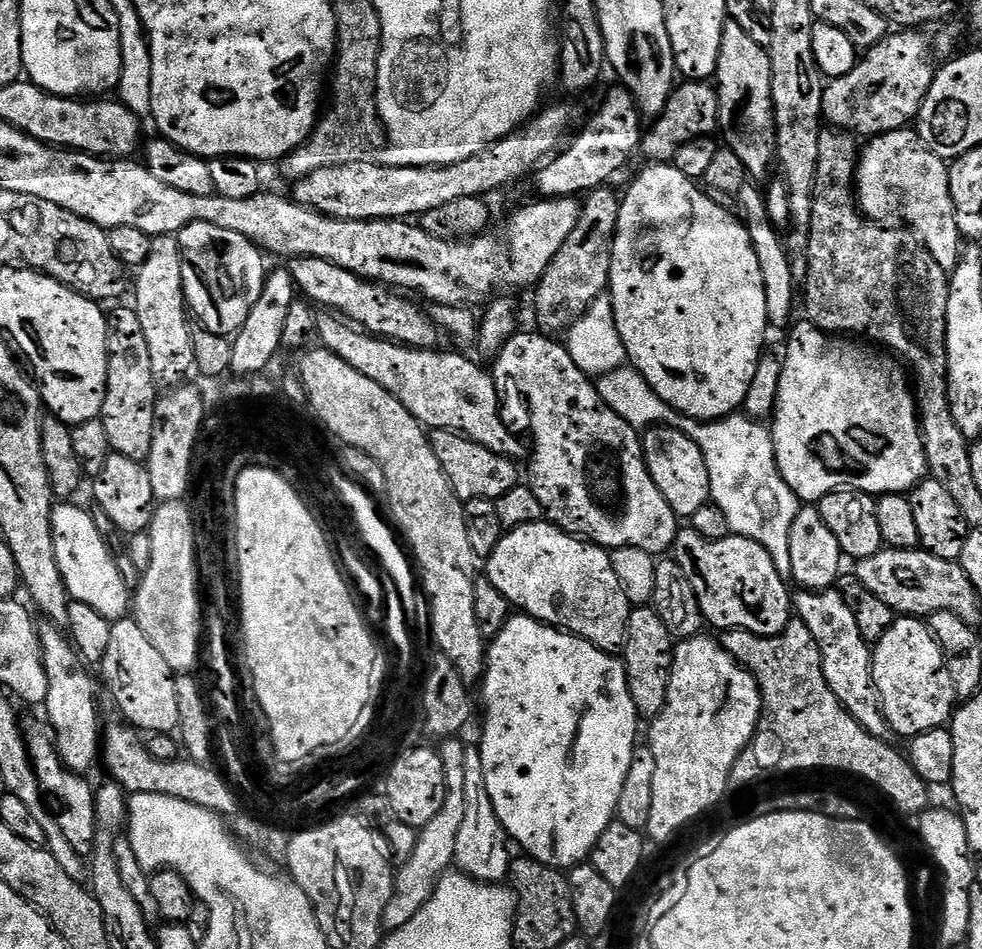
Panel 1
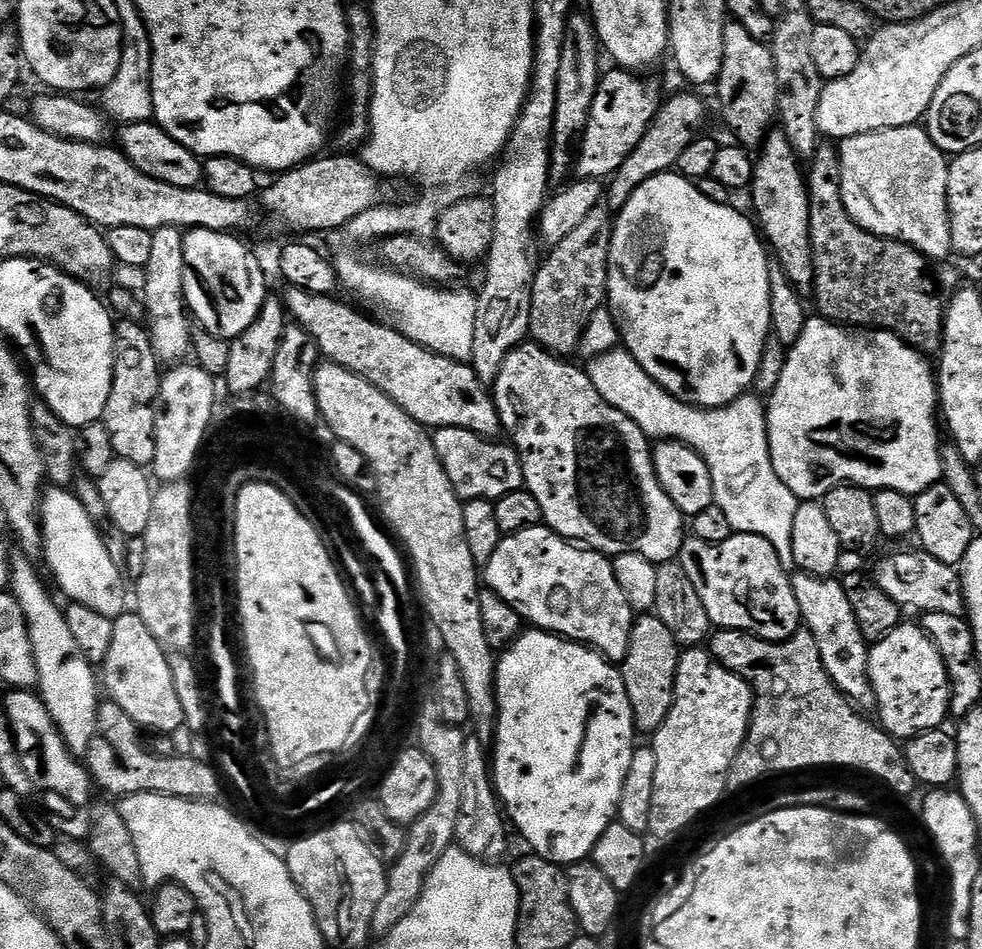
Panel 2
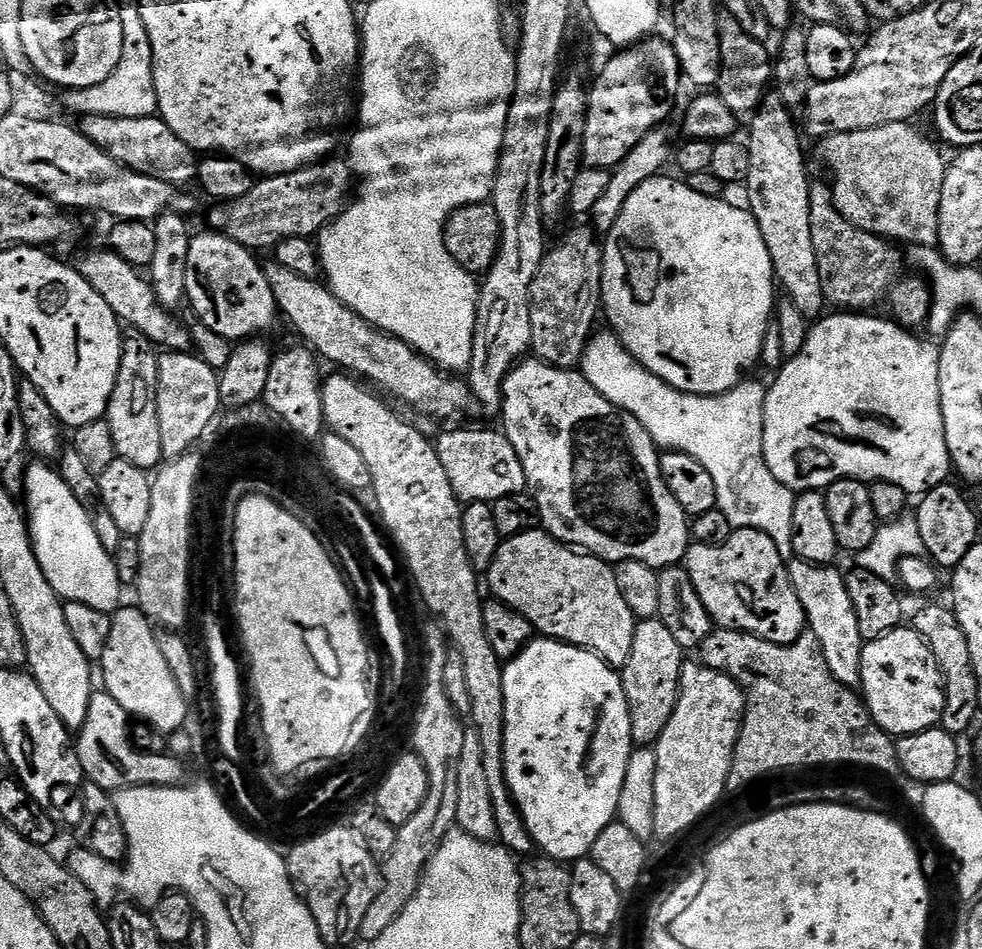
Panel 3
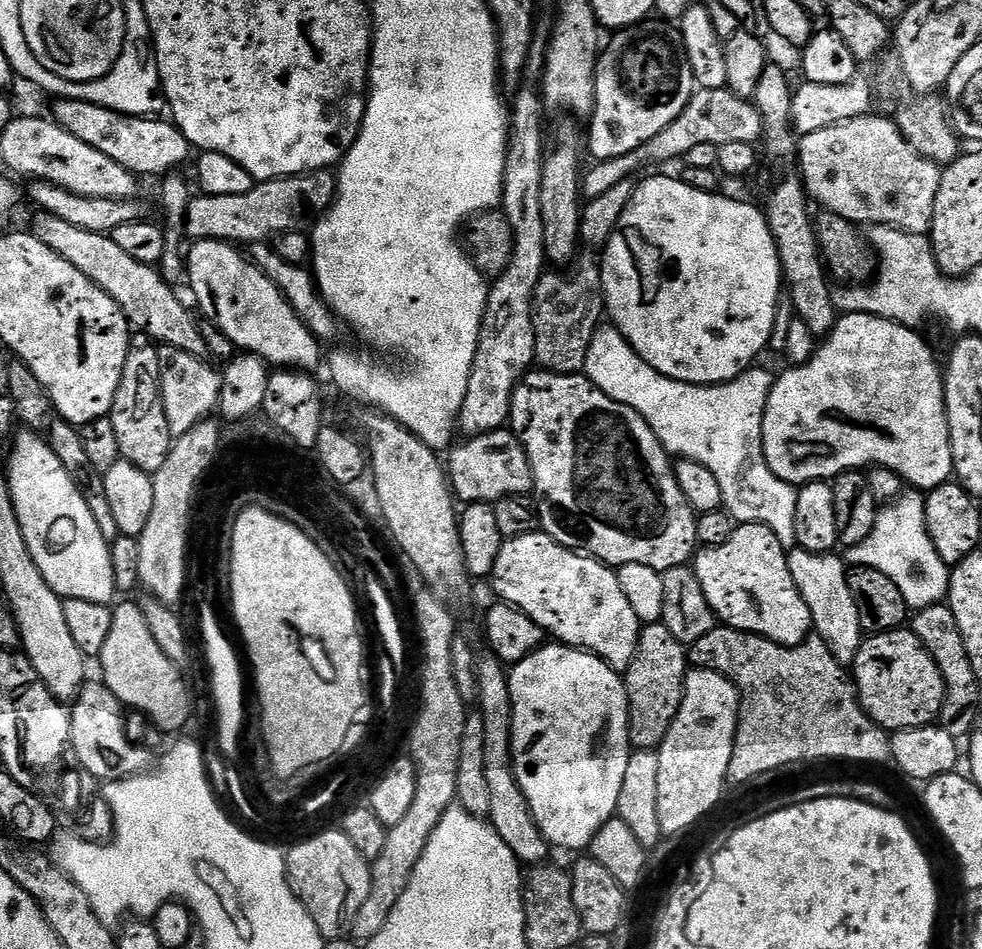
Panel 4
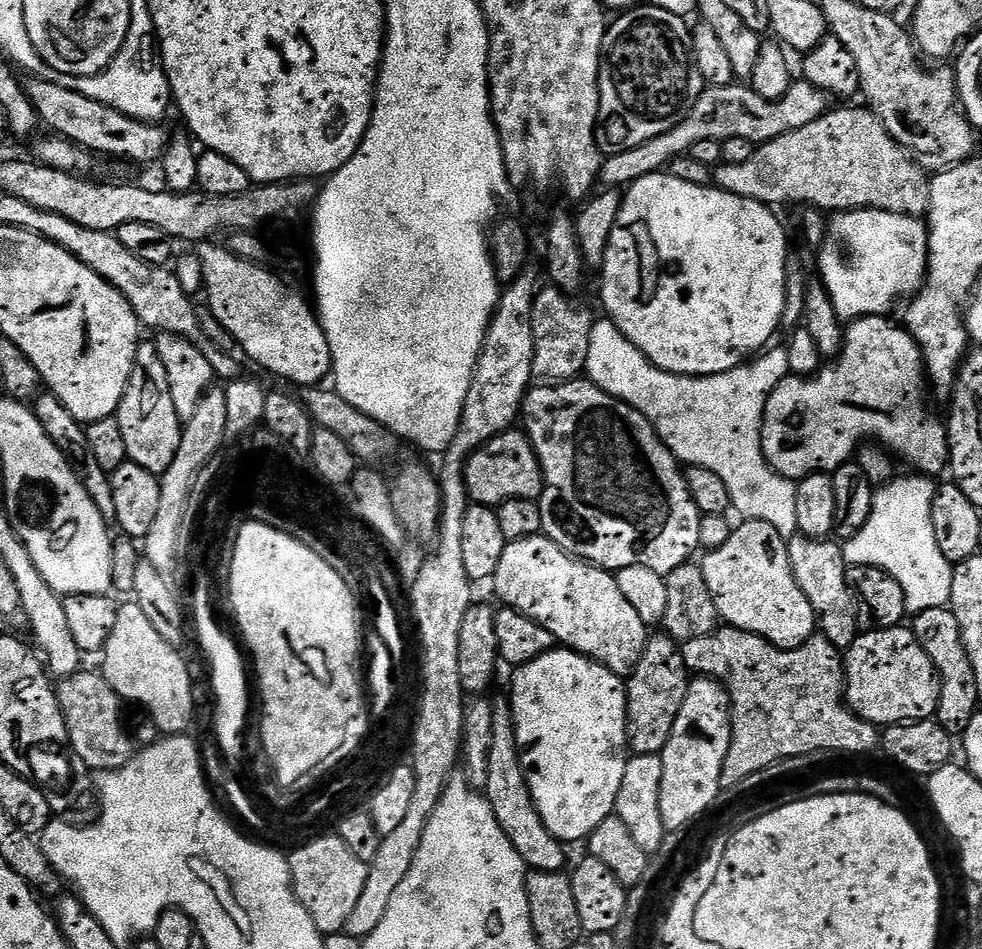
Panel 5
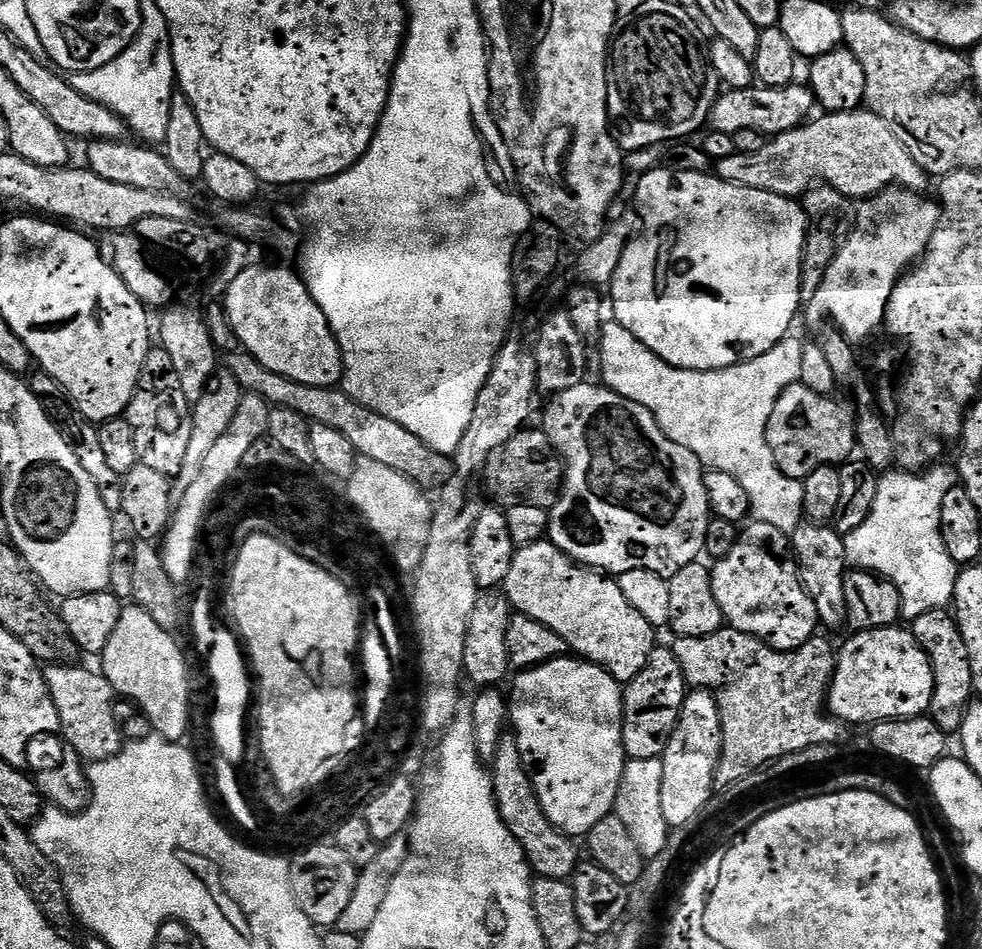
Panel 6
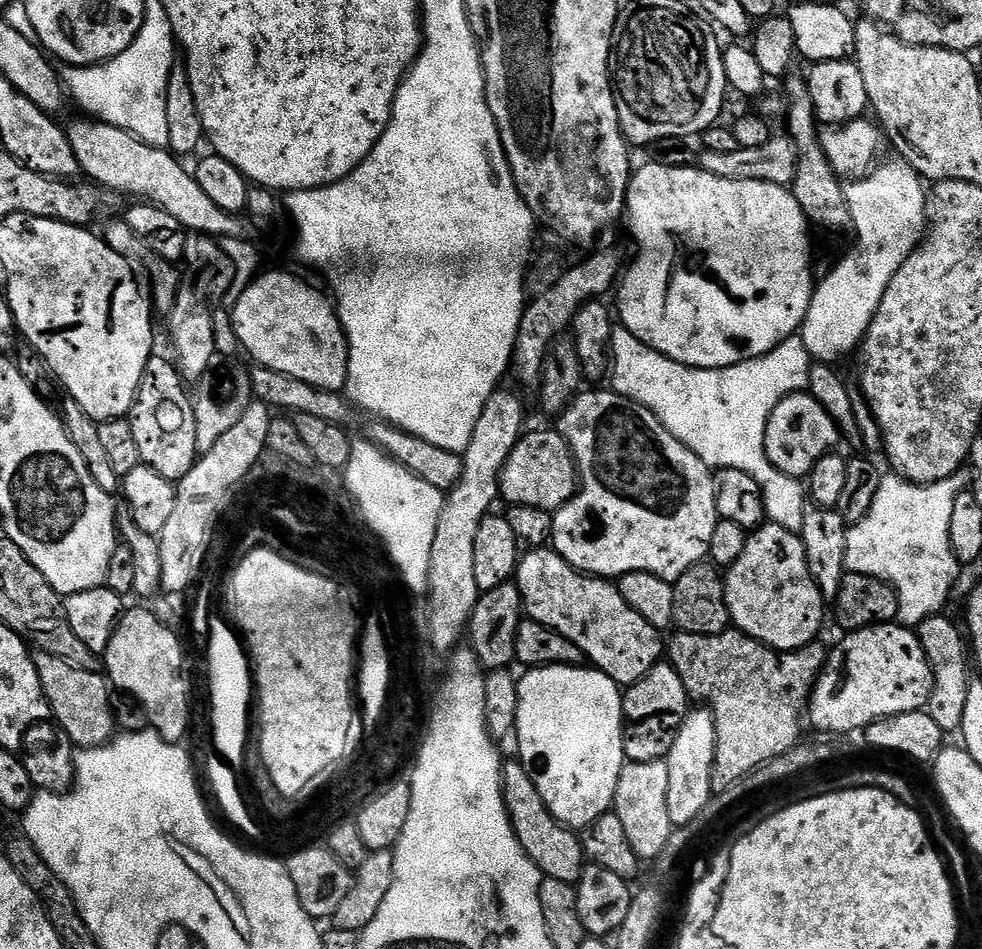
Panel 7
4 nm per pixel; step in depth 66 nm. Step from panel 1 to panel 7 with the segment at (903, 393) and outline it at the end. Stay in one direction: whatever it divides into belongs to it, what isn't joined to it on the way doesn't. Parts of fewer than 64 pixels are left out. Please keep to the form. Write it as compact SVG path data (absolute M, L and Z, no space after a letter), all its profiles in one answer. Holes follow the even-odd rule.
M807 391L787 396L770 414L766 426L764 449L770 462L779 472L797 478L807 477L819 460L829 455L842 437L836 423L826 414L823 406Z

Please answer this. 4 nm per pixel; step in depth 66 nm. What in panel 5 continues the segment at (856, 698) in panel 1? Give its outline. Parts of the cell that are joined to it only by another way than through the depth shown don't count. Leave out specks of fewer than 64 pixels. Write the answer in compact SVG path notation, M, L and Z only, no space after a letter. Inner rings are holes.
M804 538L799 542L801 544L793 543L790 548L792 569L798 586L802 590L802 594L806 594L806 598L814 610L819 631L835 648L847 650L858 635L858 617L856 600L853 599L852 592L848 588L850 565L846 559L845 549L832 538L827 540Z

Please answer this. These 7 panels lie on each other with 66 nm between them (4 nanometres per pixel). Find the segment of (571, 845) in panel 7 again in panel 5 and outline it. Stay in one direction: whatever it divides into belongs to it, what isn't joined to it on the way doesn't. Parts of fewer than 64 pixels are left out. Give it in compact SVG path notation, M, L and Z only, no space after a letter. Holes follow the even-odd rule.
M507 695L495 697L492 700L494 710L494 738L490 742L488 755L488 777L483 791L486 793L490 806L494 810L494 818L498 818L498 826L510 838L514 850L528 865L529 869L537 872L564 872L568 856L564 853L565 845L542 822L532 801L524 771L520 765L521 748L516 744L516 727L512 717L512 705Z

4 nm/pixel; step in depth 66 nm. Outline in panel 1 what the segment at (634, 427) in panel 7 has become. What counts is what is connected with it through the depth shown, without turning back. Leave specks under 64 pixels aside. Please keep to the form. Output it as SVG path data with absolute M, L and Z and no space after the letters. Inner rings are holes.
M536 330L531 331L517 331L516 335L504 343L504 349L495 357L494 363L496 363L496 368L494 367L494 372L497 377L505 376L510 383L516 384L517 390L528 399L528 416L532 419L532 440L536 443L533 448L532 445L530 448L530 460L532 456L532 480L530 479L530 486L534 490L534 494L538 494L538 502L542 502L545 517L551 523L564 529L565 532L577 538L583 538L593 544L598 544L605 550L637 548L653 554L667 553L671 549L672 543L676 541L678 517L676 511L666 502L666 498L662 498L662 490L658 490L658 486L654 486L654 478L650 478L650 470L644 461L644 445L641 433L637 429L632 428L614 410L608 408L603 403L599 396L597 385L593 383L588 374L575 365L567 347L559 339L543 335Z

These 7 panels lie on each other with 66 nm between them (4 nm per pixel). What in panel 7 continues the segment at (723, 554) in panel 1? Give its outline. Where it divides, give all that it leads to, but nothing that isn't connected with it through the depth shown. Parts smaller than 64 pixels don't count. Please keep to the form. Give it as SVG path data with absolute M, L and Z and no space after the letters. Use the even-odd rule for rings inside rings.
M771 522L761 524L749 535L742 558L727 569L723 581L728 614L739 631L782 652L792 652L819 637L826 598L810 574L806 550L796 532Z

